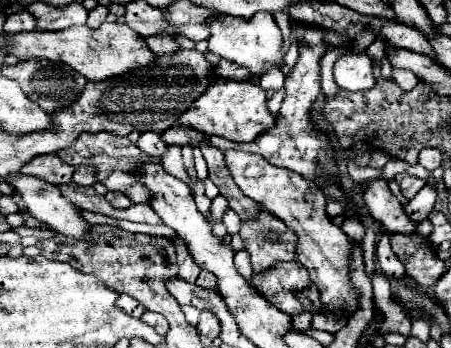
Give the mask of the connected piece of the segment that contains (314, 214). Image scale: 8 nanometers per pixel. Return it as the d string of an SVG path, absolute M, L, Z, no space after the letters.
M226 151L224 161L240 191L246 197L258 201L268 213L282 219L288 229L296 233L298 261L308 269L312 283L318 287L322 305L346 317L352 315L358 309L360 299L360 291L350 281L352 243L348 235L326 215L326 195L322 193L322 189L298 177L296 173L290 173L288 169L278 169L270 165L264 157L258 157L256 153Z

